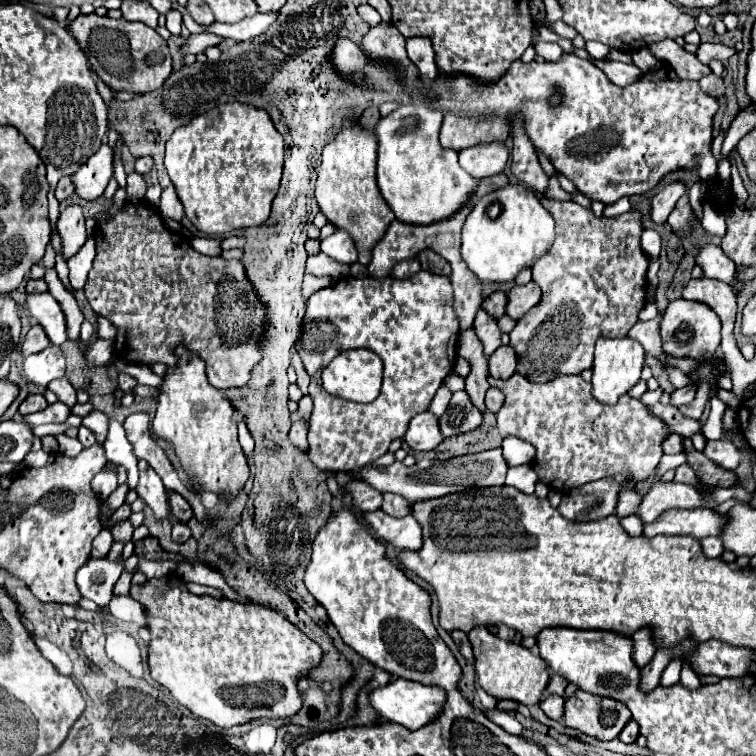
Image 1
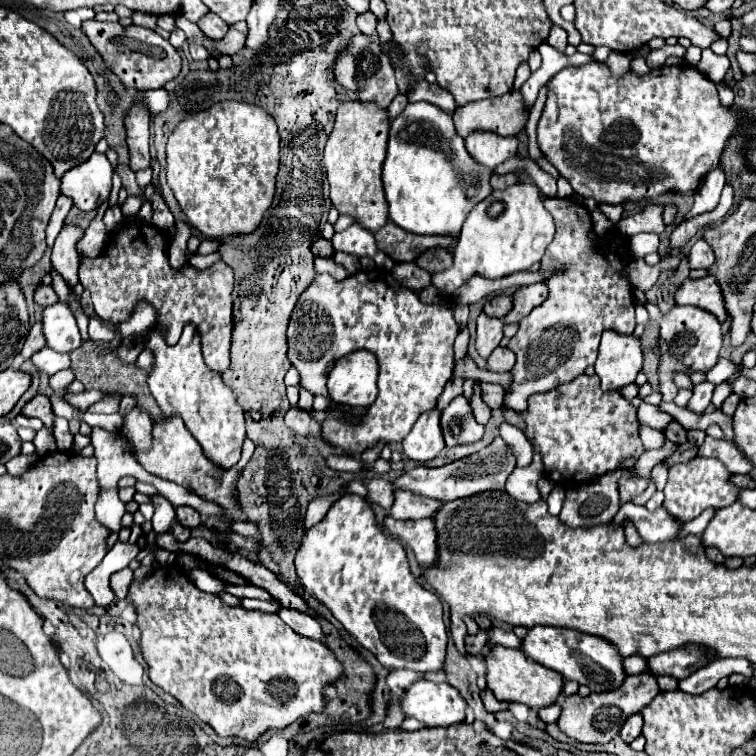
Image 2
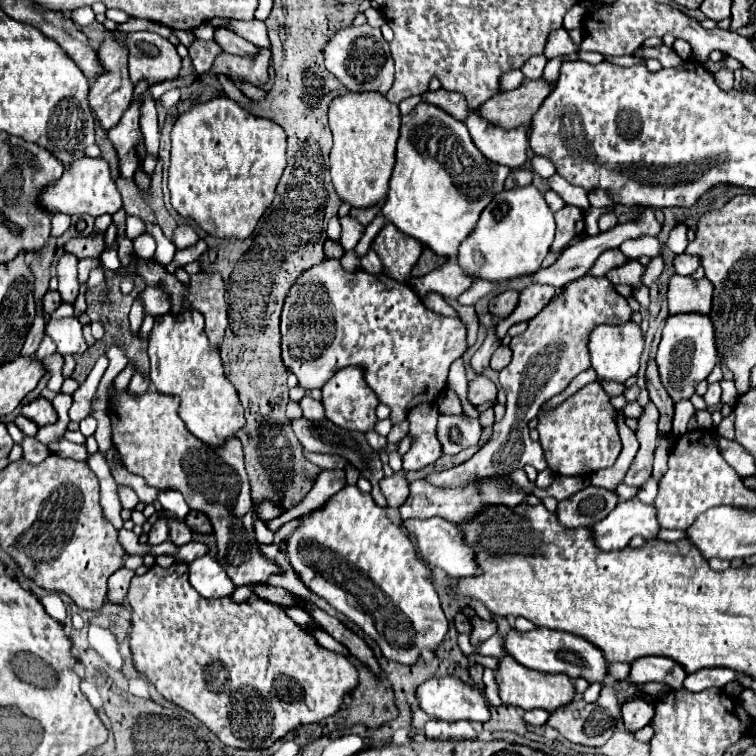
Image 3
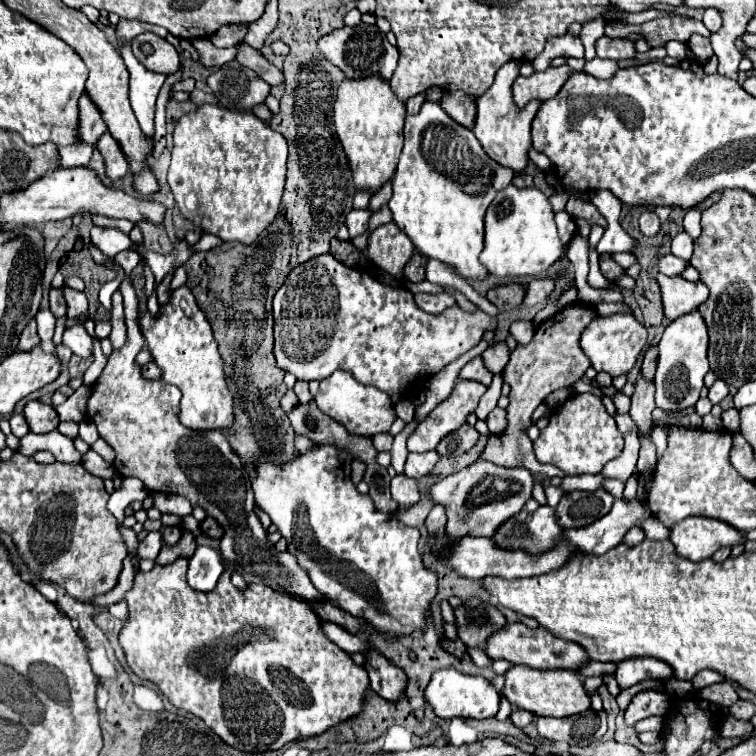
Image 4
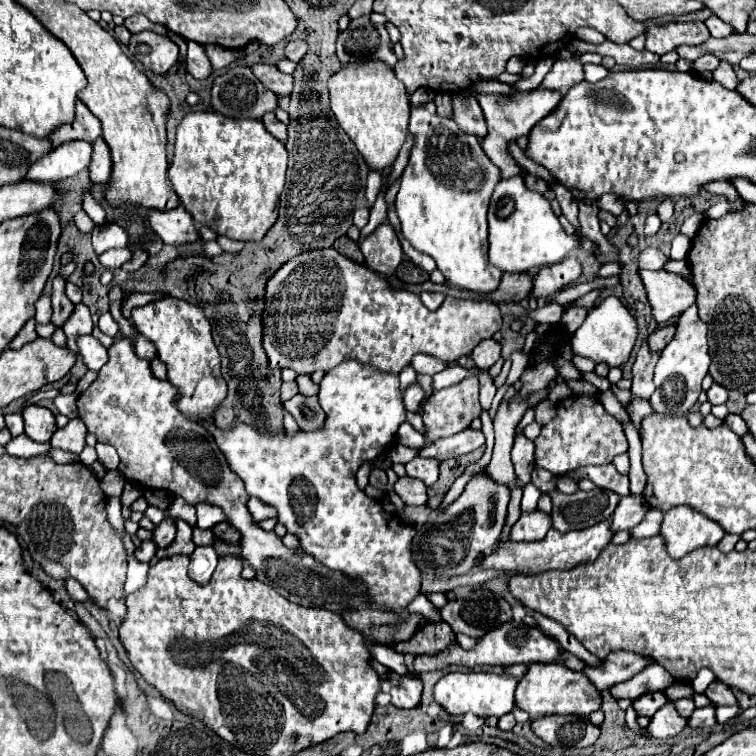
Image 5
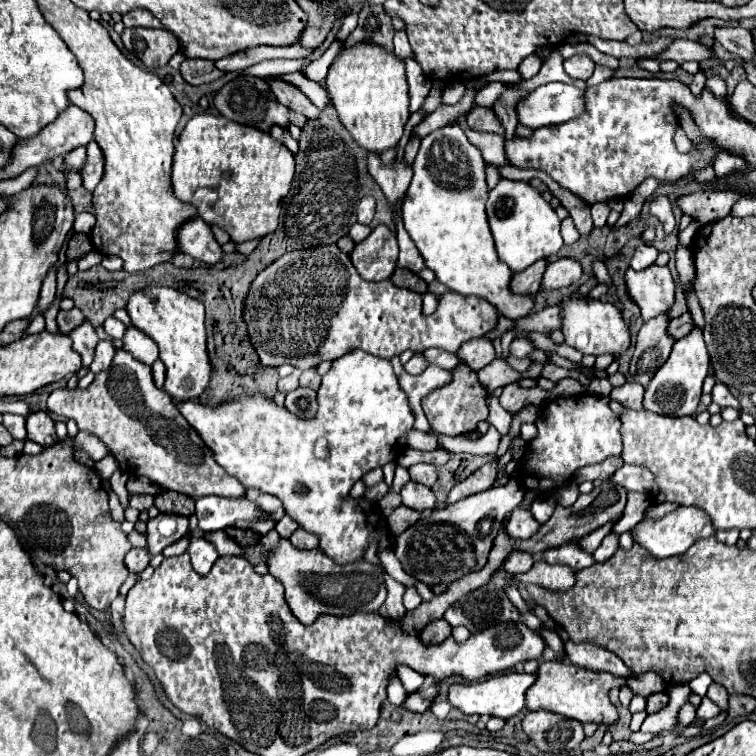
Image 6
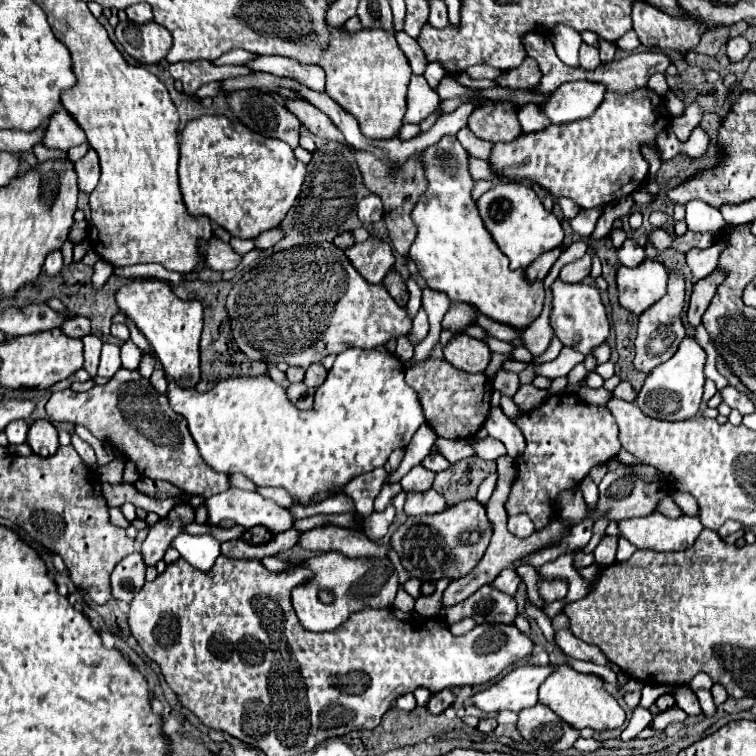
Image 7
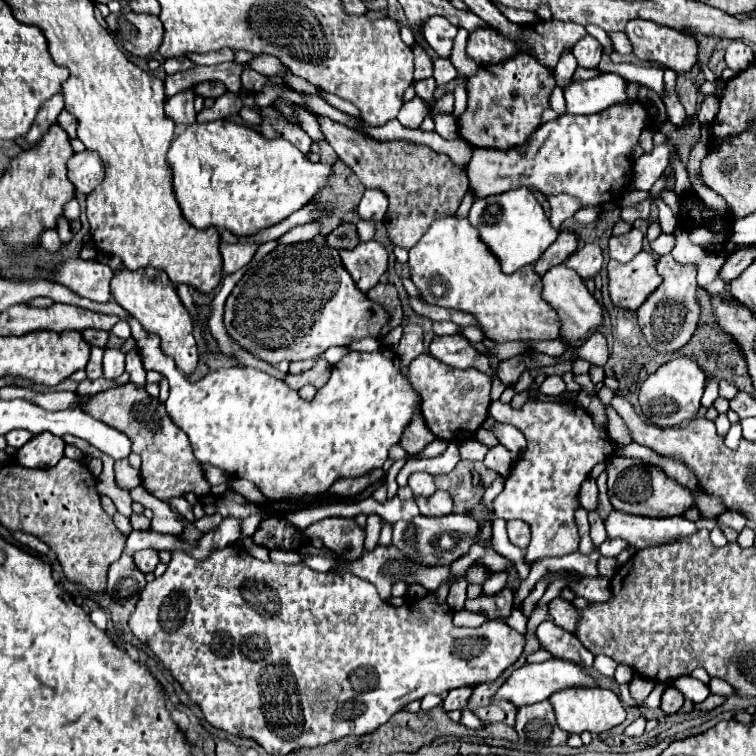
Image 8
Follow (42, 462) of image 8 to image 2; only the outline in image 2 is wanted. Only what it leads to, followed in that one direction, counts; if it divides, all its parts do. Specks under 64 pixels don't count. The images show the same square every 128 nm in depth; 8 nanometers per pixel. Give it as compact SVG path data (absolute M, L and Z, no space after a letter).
M34 396L24 408L22 408L22 414L28 416L28 418L38 418L42 420L44 426L51 427L52 420L54 420L54 412L52 412L52 404L50 404L50 398L48 396Z

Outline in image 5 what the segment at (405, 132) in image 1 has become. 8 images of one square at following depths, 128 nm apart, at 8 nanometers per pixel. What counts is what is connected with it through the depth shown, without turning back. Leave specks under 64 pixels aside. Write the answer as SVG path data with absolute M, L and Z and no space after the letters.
M432 100L412 108L410 132L416 136L416 146L412 148L396 196L402 234L416 250L434 258L438 270L450 284L478 294L494 292L502 272L488 262L486 212L492 190L500 180L498 168L484 156L476 136L456 128L454 120L436 114Z

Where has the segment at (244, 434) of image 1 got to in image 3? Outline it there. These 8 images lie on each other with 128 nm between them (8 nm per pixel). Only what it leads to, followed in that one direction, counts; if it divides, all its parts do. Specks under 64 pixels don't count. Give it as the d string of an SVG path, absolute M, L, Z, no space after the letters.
M114 386L108 388L108 408L106 414L112 420L112 444L116 452L120 452L120 460L126 470L132 474L138 474L146 480L148 486L154 486L158 490L178 490L184 494L188 506L192 510L198 510L206 514L214 526L214 536L218 542L218 562L224 566L226 574L236 586L256 586L256 584L268 584L272 576L278 576L286 572L278 562L268 560L260 552L260 544L254 536L254 504L250 498L250 480L244 470L244 454L242 444L238 438L230 438L220 448L212 448L192 436L184 422L180 420L178 409L180 398L160 394L156 390L146 390L144 394L130 394L116 392Z

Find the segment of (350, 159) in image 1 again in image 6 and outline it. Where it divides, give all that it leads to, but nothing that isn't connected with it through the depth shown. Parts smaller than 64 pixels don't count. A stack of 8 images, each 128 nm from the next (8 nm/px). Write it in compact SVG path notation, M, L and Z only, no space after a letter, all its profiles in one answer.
M378 44L342 48L328 72L328 94L344 128L368 152L394 148L408 122L408 82L404 60Z

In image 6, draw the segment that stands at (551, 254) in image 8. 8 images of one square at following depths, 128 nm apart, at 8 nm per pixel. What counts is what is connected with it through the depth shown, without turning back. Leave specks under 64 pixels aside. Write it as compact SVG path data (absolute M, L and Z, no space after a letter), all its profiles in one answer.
M536 260L536 264L526 268L524 272L516 272L514 278L512 278L512 284L510 284L512 292L516 292L516 294L536 294L540 290L546 264L548 264L546 260Z

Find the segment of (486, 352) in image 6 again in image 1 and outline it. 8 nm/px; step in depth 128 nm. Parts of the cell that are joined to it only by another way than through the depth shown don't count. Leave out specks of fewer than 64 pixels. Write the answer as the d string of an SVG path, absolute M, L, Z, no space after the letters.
M500 346L490 358L488 358L488 372L494 378L508 380L516 372L516 354L510 346Z

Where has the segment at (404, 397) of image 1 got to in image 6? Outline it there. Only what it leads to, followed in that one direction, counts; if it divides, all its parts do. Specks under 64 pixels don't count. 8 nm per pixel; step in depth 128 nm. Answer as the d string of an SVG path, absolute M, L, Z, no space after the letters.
M318 246L308 250L286 252L264 268L244 300L242 318L248 326L250 342L264 366L282 366L292 364L298 370L316 368L324 360L336 360L350 350L364 350L368 354L390 360L392 356L402 354L404 350L422 352L428 348L442 348L446 352L458 352L462 342L480 338L490 332L498 322L496 308L476 296L462 296L446 292L432 316L422 316L422 296L394 286L390 280L366 282L350 262L350 256L344 254L338 246Z

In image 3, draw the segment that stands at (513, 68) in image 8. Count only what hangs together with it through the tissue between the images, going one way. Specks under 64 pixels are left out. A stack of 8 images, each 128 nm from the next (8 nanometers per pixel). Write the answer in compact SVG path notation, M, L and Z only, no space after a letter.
M438 90L438 92L426 92L422 94L422 100L442 108L444 112L448 112L450 116L454 116L456 120L466 120L468 114L470 114L470 108L468 108L468 102L464 96L460 96L458 92L448 92L448 90Z

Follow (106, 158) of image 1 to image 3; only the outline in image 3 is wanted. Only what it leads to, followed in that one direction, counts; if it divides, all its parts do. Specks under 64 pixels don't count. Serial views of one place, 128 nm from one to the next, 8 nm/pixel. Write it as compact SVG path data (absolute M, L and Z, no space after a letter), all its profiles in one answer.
M80 158L72 162L64 170L60 180L56 180L56 184L52 184L52 188L48 188L44 196L40 196L40 204L44 204L44 208L48 208L48 212L52 214L62 212L70 216L72 214L90 214L90 216L116 214L124 206L120 192L114 180L110 178L110 168L104 158Z

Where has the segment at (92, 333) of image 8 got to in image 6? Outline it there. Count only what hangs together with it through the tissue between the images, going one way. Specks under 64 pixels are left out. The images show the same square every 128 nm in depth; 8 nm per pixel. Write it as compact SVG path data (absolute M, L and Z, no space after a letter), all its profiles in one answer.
M72 308L68 312L58 312L58 330L62 334L70 334L72 328L78 328L84 322L84 314L78 308Z

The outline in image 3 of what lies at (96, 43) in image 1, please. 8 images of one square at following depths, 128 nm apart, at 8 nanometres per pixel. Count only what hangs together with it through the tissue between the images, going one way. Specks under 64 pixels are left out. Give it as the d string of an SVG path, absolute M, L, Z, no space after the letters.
M134 32L124 42L130 48L128 70L130 78L136 84L142 78L150 82L164 82L178 76L182 68L182 60L176 52L176 46L166 38L154 32Z

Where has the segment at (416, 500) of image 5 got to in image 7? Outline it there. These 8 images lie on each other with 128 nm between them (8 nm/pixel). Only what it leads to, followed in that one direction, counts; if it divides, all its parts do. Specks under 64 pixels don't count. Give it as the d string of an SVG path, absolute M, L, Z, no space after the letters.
M428 490L428 492L408 492L408 500L404 506L404 512L408 516L418 516L418 514L436 514L442 512L446 506L444 496L440 496L440 492L436 490Z

